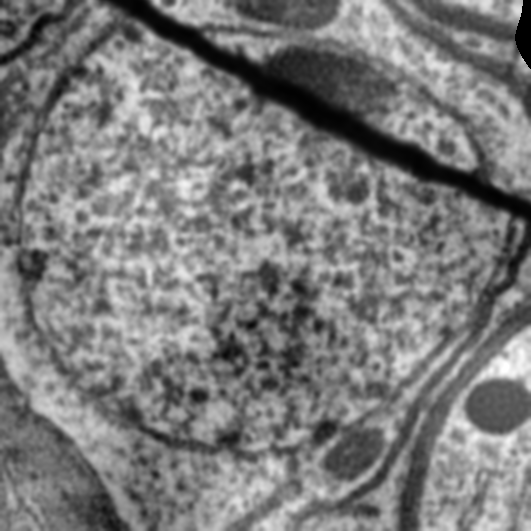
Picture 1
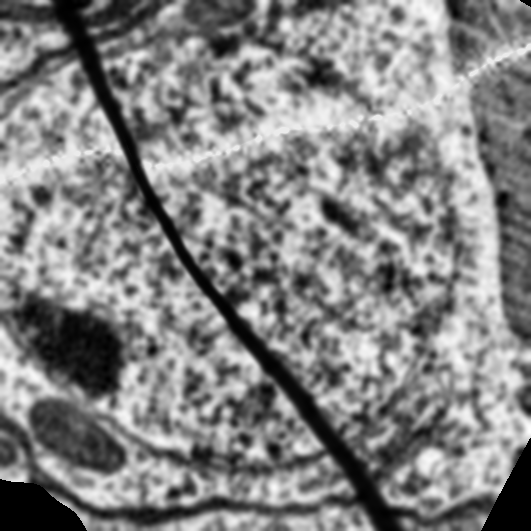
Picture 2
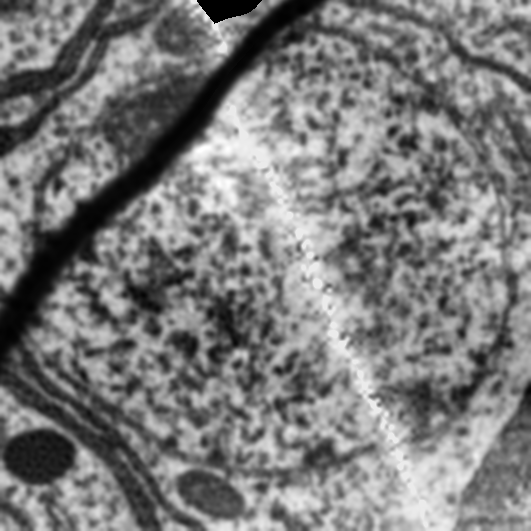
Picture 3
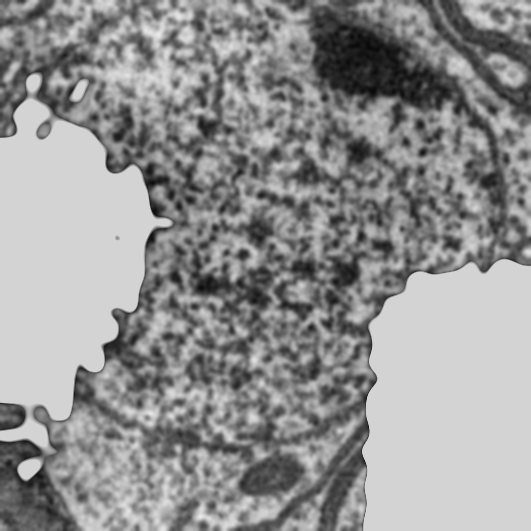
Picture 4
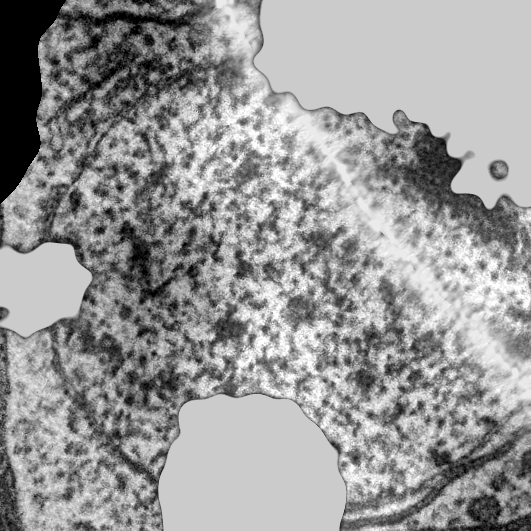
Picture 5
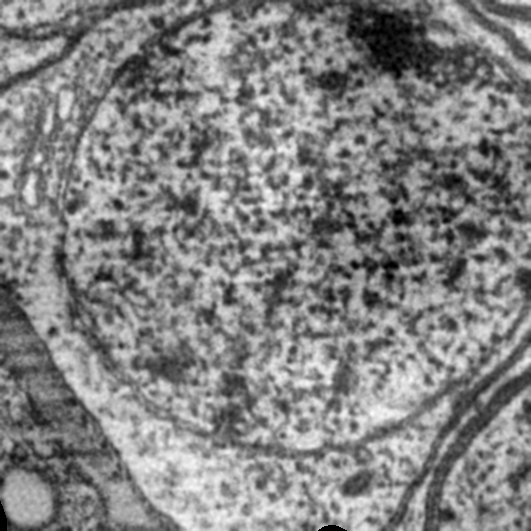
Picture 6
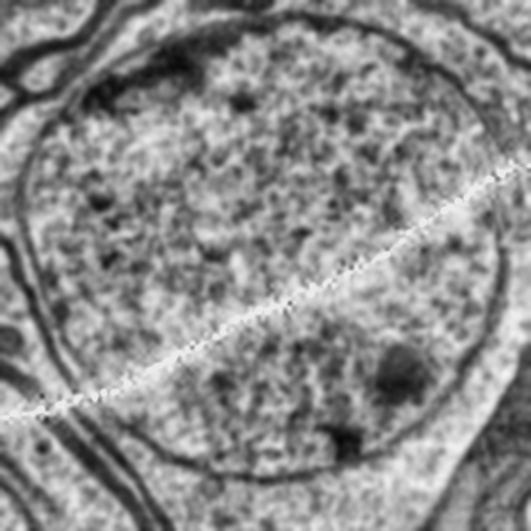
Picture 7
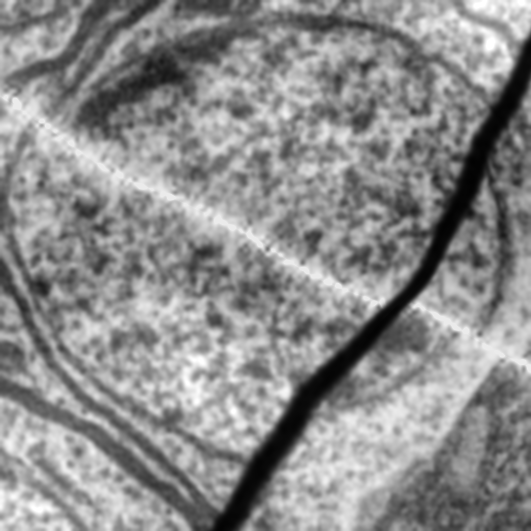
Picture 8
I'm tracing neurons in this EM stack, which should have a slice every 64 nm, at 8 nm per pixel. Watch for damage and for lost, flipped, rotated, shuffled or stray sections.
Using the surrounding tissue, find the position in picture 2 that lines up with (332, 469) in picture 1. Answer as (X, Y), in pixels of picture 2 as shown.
(234, 7)

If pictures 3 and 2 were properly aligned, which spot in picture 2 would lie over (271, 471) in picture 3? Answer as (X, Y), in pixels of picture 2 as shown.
(278, 49)

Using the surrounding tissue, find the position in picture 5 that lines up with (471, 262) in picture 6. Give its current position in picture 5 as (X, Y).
(406, 415)

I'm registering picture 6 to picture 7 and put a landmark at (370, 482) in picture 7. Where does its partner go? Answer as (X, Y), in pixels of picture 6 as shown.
(205, 459)

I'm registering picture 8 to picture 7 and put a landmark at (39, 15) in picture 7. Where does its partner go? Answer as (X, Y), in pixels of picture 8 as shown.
(21, 37)

